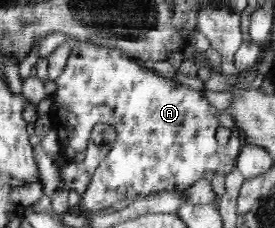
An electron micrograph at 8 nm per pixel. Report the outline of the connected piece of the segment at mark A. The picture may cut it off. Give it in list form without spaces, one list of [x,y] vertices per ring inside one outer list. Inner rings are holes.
[[[76,40],[71,45],[71,53],[67,58],[66,66],[64,70],[60,73],[60,76],[55,80],[55,93],[50,96],[51,108],[47,110],[49,118],[51,120],[51,128],[56,129],[58,135],[58,142],[61,152],[67,156],[71,161],[81,161],[85,158],[87,151],[88,138],[90,138],[90,132],[93,126],[98,123],[104,123],[107,125],[112,125],[116,129],[116,142],[112,147],[112,150],[106,154],[106,158],[102,160],[102,164],[98,166],[96,173],[92,176],[92,181],[88,184],[87,190],[81,198],[81,207],[84,212],[96,212],[104,209],[110,208],[115,202],[121,200],[135,201],[137,198],[142,198],[144,196],[150,196],[151,194],[158,192],[166,192],[166,190],[176,190],[177,192],[185,192],[192,186],[195,182],[204,178],[205,172],[213,172],[214,175],[228,175],[233,172],[237,166],[237,158],[242,150],[245,143],[245,139],[241,134],[241,129],[236,126],[233,118],[224,111],[218,110],[202,95],[200,96],[200,91],[196,91],[187,85],[180,83],[176,78],[167,78],[159,76],[150,64],[138,61],[130,57],[127,53],[122,52],[118,47],[103,47],[88,41],[78,41]],[[224,126],[224,128],[230,128],[231,135],[228,142],[223,147],[218,145],[216,141],[216,129]]]

